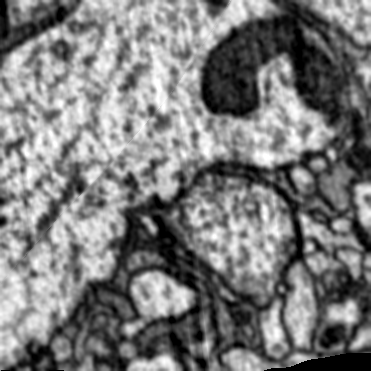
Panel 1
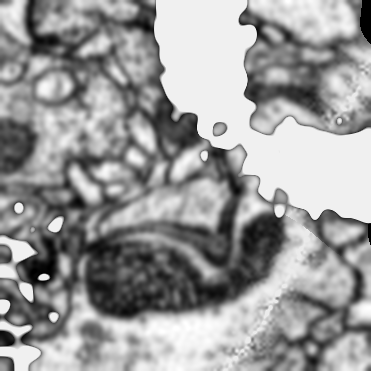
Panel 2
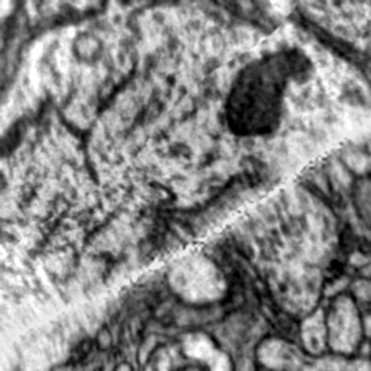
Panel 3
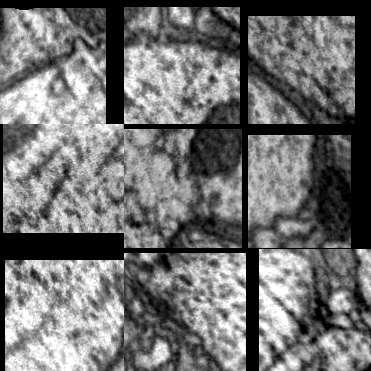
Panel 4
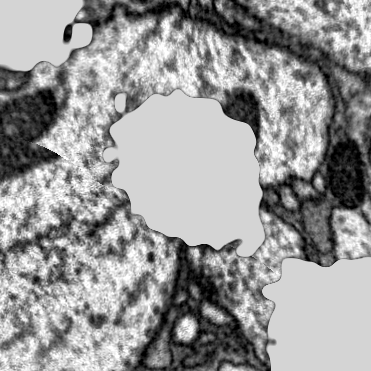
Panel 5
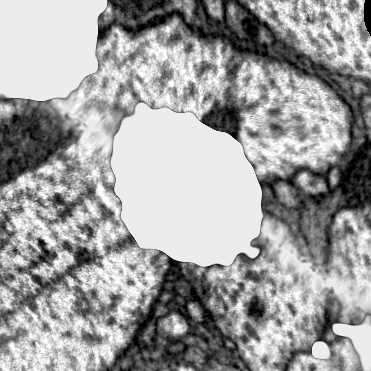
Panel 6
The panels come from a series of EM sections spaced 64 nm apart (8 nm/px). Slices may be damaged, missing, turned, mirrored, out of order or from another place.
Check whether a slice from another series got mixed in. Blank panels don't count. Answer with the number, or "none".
2

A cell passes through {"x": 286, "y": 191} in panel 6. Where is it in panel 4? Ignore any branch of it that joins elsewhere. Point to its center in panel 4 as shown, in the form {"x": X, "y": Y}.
{"x": 267, "y": 242}

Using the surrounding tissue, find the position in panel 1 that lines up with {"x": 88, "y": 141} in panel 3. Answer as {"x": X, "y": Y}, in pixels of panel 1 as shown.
{"x": 68, "y": 126}

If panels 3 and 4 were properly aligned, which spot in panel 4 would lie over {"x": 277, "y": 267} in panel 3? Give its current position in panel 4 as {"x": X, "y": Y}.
{"x": 222, "y": 322}

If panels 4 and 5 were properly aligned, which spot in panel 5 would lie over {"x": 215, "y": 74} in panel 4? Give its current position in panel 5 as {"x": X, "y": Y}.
{"x": 229, "y": 53}

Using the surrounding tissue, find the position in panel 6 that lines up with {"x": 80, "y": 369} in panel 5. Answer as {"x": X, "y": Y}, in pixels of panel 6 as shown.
{"x": 81, "y": 357}

